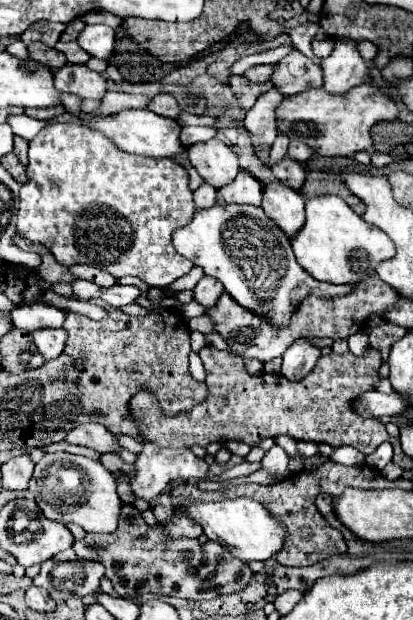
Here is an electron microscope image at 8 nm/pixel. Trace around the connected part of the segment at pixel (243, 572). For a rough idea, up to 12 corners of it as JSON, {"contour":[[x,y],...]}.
{"contour":[[126,504],[115,532],[73,544],[121,598],[211,600],[243,590],[221,544],[165,542]]}

